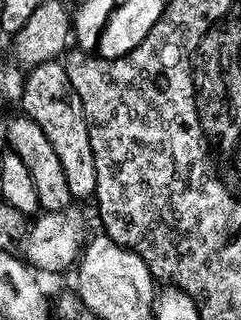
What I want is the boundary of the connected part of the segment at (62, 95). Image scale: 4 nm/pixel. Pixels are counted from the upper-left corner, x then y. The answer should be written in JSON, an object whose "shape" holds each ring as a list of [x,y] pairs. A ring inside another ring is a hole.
{"shape":[[[62,60],[46,61],[34,66],[26,74],[22,107],[22,112],[33,118],[37,127],[41,127],[41,131],[45,131],[45,139],[53,143],[53,151],[57,151],[57,159],[61,159],[61,167],[65,170],[65,180],[69,182],[72,198],[94,198],[97,163],[93,163],[93,147],[89,143],[89,131],[81,99],[77,91],[73,91],[73,83],[69,83],[67,67]]]}

